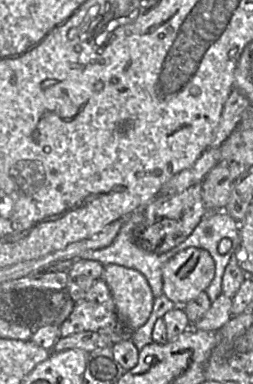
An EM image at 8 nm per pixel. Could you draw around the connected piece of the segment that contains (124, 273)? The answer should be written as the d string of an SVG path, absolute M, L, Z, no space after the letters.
M108 264L103 266L102 279L111 291L121 323L130 332L144 325L155 299L145 276L135 269Z

